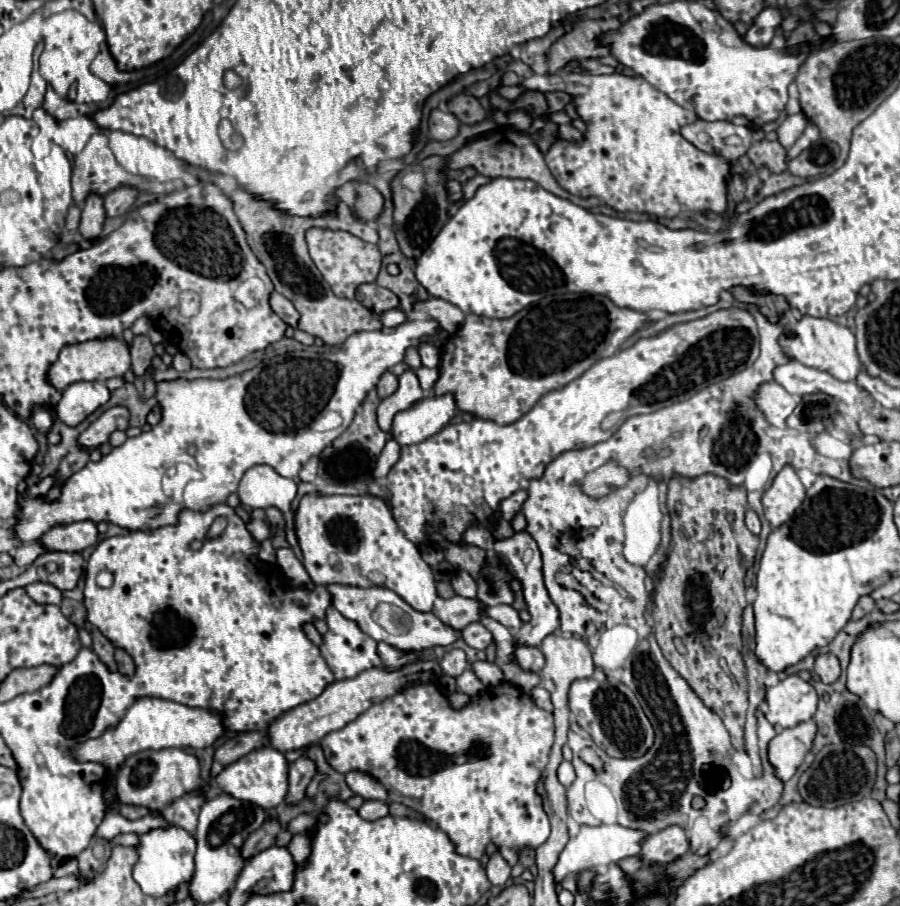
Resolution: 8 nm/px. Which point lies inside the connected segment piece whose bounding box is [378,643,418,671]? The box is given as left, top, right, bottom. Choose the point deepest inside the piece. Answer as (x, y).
(393, 658)

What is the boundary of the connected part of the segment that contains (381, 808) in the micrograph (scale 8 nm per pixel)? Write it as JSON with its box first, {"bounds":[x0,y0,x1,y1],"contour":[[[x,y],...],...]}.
{"bounds":[358,801,388,821],"contour":[[[364,801],[364,805],[358,809],[358,815],[366,821],[376,821],[388,815],[388,805],[384,801]]]}

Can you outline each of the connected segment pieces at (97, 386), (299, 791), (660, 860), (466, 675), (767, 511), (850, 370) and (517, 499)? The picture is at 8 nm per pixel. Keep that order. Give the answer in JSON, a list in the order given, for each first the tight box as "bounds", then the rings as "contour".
[{"bounds":[56,381,110,427],"contour":[[[78,381],[62,391],[62,399],[56,405],[56,417],[68,427],[76,427],[90,413],[110,399],[110,391],[100,381]]]},{"bounds":[286,757,316,805],"contour":[[[300,757],[290,765],[290,779],[288,779],[288,795],[286,803],[294,805],[304,799],[306,787],[316,775],[316,765],[308,757]]]},{"bounds":[640,827,690,865],"contour":[[[668,827],[656,835],[644,839],[644,847],[640,849],[640,859],[646,863],[668,865],[674,863],[690,849],[686,831],[680,827]]]},{"bounds":[456,669,484,697],"contour":[[[466,669],[462,675],[458,675],[456,677],[456,685],[458,685],[458,691],[466,693],[468,697],[478,697],[484,691],[482,681],[474,675],[472,669]]]},{"bounds":[762,465,804,527],"contour":[[[786,465],[776,477],[772,487],[764,493],[762,503],[764,503],[764,515],[770,521],[772,527],[780,527],[786,523],[794,511],[802,505],[804,501],[804,485],[798,479],[796,471]]]},{"bounds":[780,315,862,381],"contour":[[[804,315],[800,321],[784,329],[780,337],[780,347],[784,347],[784,355],[788,355],[788,359],[796,359],[808,367],[826,371],[840,381],[854,381],[862,367],[856,353],[854,333],[848,327],[838,325],[830,319],[816,319],[816,317]]]},{"bounds":[500,489,526,521],"contour":[[[518,489],[514,495],[510,495],[508,499],[504,499],[504,503],[500,503],[500,511],[502,511],[502,517],[506,521],[510,521],[514,517],[514,513],[522,507],[522,503],[526,501],[526,491],[524,489]]]}]

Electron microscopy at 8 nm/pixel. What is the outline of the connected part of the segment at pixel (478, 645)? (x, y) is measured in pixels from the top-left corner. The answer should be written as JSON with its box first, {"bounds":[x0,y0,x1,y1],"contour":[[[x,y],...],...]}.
{"bounds":[462,623,492,649],"contour":[[[470,623],[462,631],[462,639],[474,649],[486,649],[492,641],[492,633],[482,623]]]}

